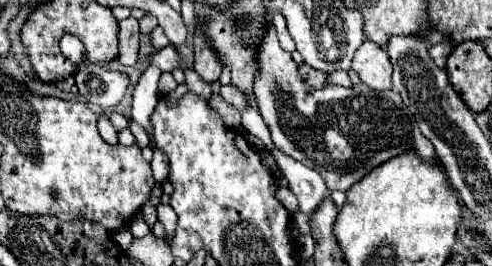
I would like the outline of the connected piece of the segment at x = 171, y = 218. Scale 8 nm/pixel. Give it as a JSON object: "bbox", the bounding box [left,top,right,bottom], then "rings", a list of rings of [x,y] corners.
{"bbox":[158,204,178,240],"rings":[[[160,204],[158,206],[158,222],[164,226],[166,230],[166,240],[170,240],[174,236],[176,224],[178,224],[178,216],[174,212],[174,208],[170,208],[168,204]]]}

